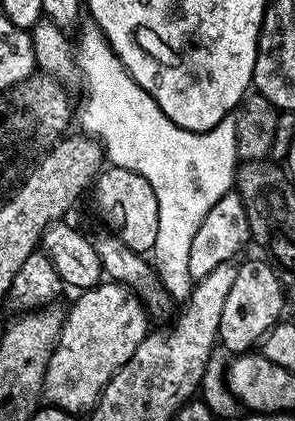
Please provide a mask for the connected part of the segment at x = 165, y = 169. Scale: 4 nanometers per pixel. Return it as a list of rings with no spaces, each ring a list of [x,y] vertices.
[[[94,22],[84,23],[79,32],[79,72],[83,75],[83,105],[77,108],[77,124],[86,135],[94,137],[102,145],[106,159],[116,168],[133,170],[153,186],[157,194],[157,242],[153,249],[153,267],[159,275],[163,289],[171,296],[172,303],[182,306],[191,296],[193,281],[189,274],[189,246],[205,214],[213,208],[224,194],[232,191],[236,181],[237,130],[234,115],[227,115],[208,132],[190,132],[177,126],[153,102],[153,98],[125,70],[125,66],[115,56],[115,51],[107,45],[103,31]]]

